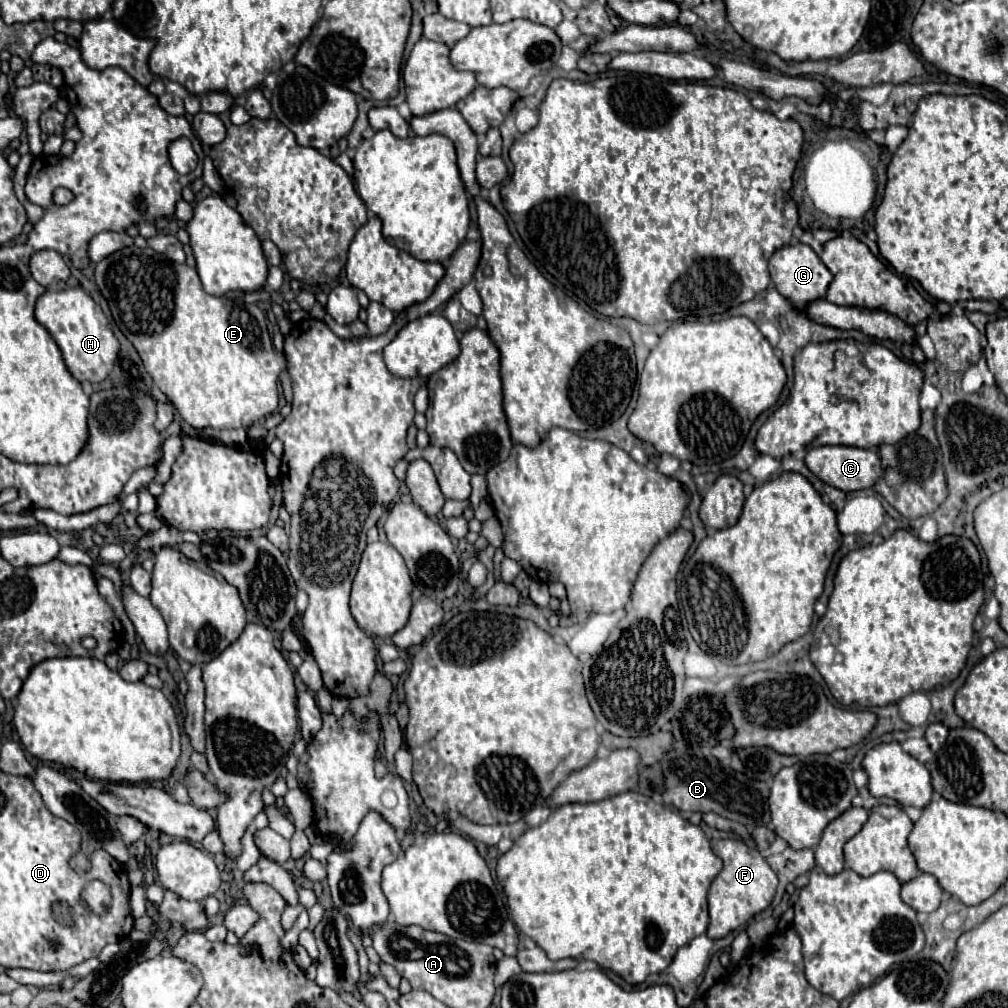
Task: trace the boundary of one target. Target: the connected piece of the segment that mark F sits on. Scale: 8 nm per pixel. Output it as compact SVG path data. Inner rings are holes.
M718 840L714 842L712 850L722 858L724 868L714 878L710 890L708 890L708 906L710 906L710 924L708 924L708 936L710 938L724 938L732 930L744 926L752 916L768 908L768 904L774 898L778 878L774 870L768 866L768 862L760 856L758 848L750 848L742 840Z

